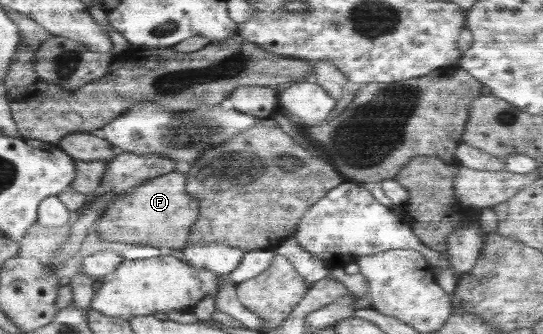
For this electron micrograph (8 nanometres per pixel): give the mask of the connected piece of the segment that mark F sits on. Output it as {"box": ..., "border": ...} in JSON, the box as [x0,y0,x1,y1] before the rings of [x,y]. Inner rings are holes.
{"box":[96,169,198,251],"border":[[[178,169],[154,179],[146,179],[123,196],[118,196],[109,207],[102,226],[96,234],[107,245],[143,245],[180,251],[198,215],[198,202],[185,192],[184,170]]]}

